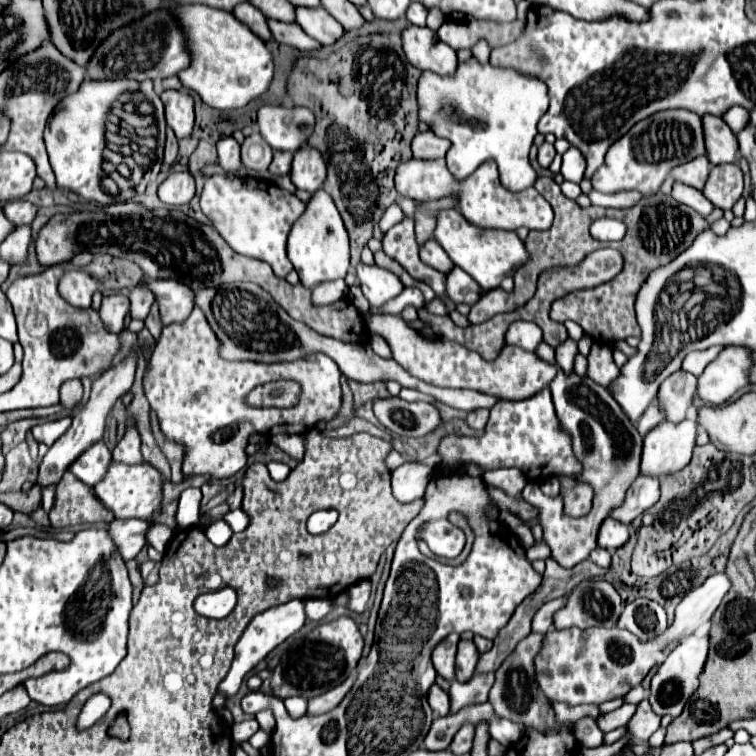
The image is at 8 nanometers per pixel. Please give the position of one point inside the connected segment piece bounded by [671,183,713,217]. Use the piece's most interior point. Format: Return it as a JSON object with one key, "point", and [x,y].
{"point":[693,198]}

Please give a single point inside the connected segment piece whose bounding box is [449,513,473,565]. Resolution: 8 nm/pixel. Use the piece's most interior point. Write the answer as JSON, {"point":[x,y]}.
{"point":[455,518]}

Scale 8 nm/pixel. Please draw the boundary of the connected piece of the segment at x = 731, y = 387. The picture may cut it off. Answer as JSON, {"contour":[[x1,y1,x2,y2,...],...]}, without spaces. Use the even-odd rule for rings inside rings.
{"contour":[[727,345,715,361,711,361,697,383,697,393,707,405,727,403,735,391,747,385,753,361,749,347]]}

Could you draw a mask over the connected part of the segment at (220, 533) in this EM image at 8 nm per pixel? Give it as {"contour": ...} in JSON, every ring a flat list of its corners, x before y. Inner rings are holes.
{"contour":[[219,519,219,521,215,521,215,523,211,523,207,527,207,537,217,547,225,545,231,539,231,535,233,535,233,531,231,531,231,527,227,523,223,523,223,519]]}

